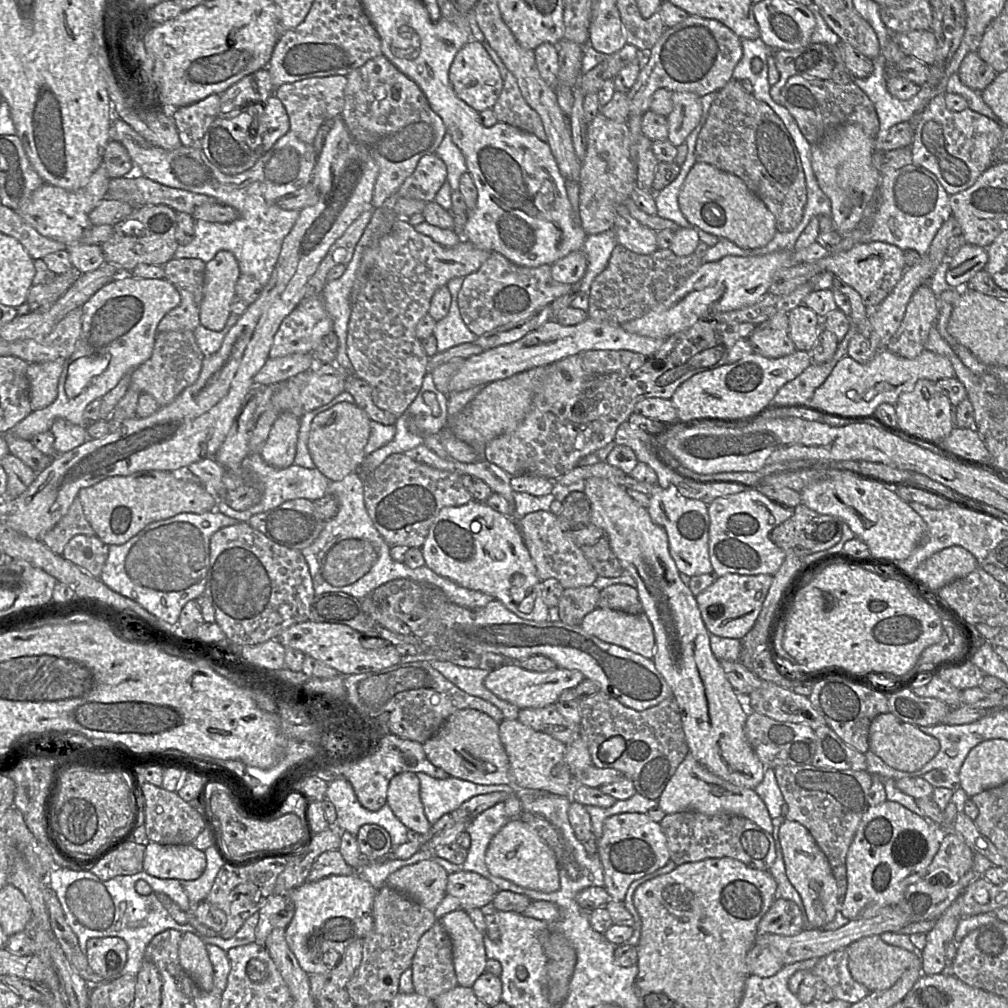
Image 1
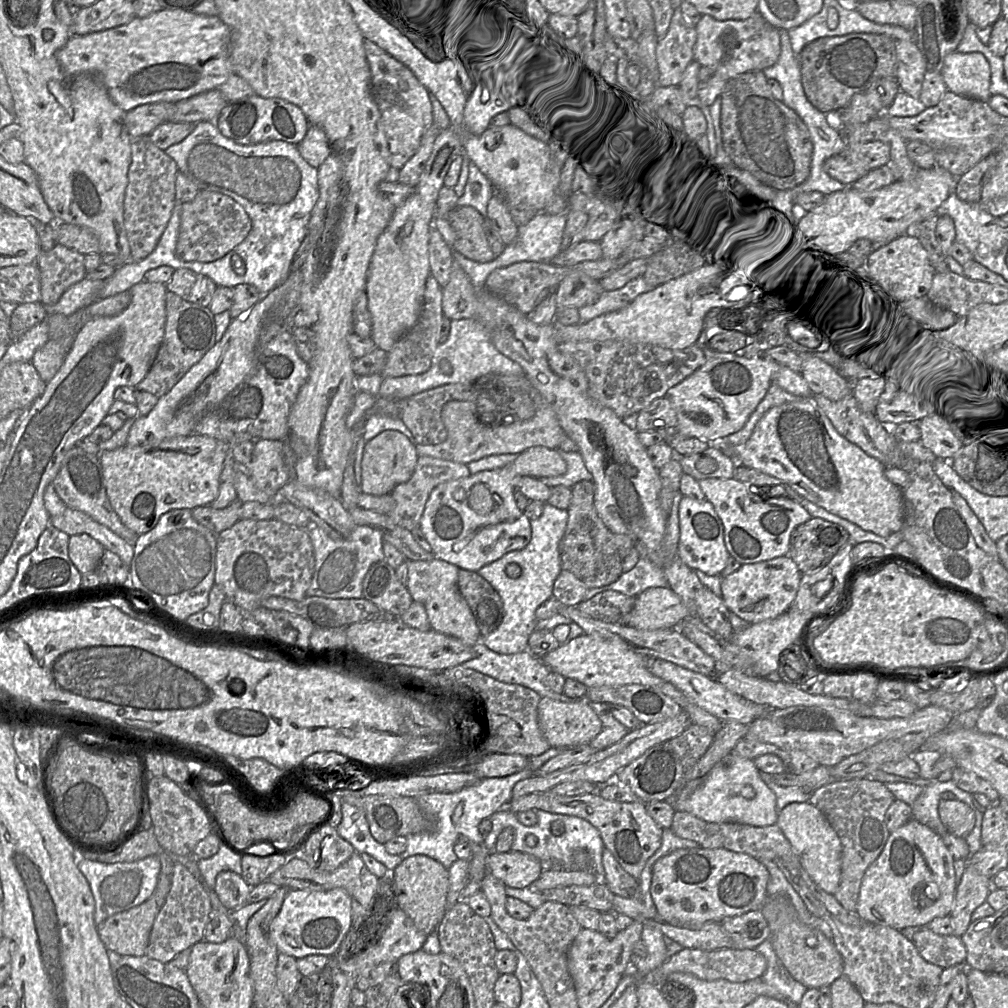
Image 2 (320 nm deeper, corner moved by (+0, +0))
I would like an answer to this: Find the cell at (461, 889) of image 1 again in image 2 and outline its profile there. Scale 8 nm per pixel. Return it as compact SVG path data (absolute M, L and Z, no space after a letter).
M518 851L489 852L486 858L486 874L490 873L506 887L533 887L546 864L535 856Z

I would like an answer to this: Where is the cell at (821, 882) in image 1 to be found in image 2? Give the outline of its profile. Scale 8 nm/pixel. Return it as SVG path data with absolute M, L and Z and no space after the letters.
M809 802L786 805L777 817L777 825L797 853L800 864L811 879L829 894L835 894L841 880L840 839L825 815Z

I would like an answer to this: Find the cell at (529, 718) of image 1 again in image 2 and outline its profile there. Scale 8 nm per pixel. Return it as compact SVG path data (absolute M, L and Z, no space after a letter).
M590 702L602 723L600 733L589 743L596 751L619 742L630 730L610 713L610 703Z

